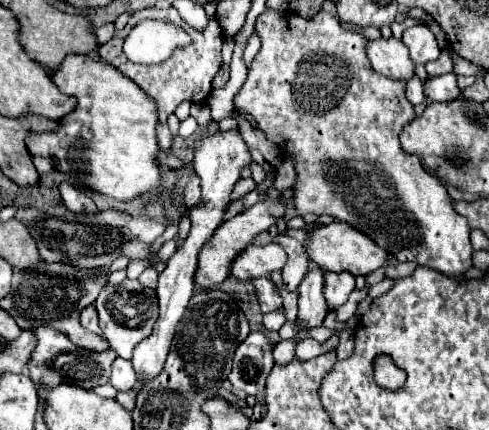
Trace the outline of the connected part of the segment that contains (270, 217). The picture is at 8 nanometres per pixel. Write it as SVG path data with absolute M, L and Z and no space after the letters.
M267 198L263 202L257 202L253 208L237 214L233 220L221 224L215 232L213 238L209 238L209 242L205 242L205 246L199 252L197 258L197 270L195 270L195 286L201 290L211 290L217 284L221 284L227 276L229 276L229 266L233 262L233 258L243 250L243 246L251 244L253 236L257 236L263 230L269 230L271 226L277 224L277 220L285 214L285 202L283 198L275 200L275 198Z

